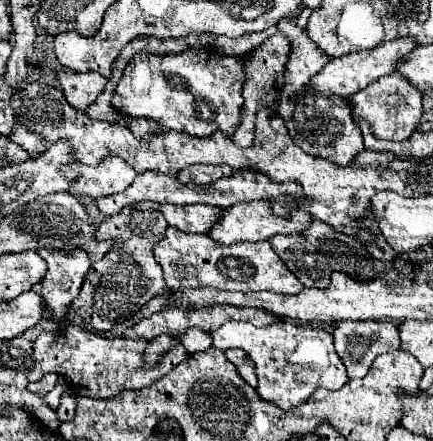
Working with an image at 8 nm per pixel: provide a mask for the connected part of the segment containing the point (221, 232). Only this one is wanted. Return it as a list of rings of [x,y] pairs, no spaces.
[[[240,202],[236,206],[230,206],[228,210],[222,210],[214,226],[210,228],[208,236],[214,238],[216,242],[230,246],[236,242],[260,242],[268,240],[276,234],[292,234],[292,232],[302,232],[310,224],[310,212],[304,208],[294,208],[290,218],[280,218],[272,212],[268,202]]]

